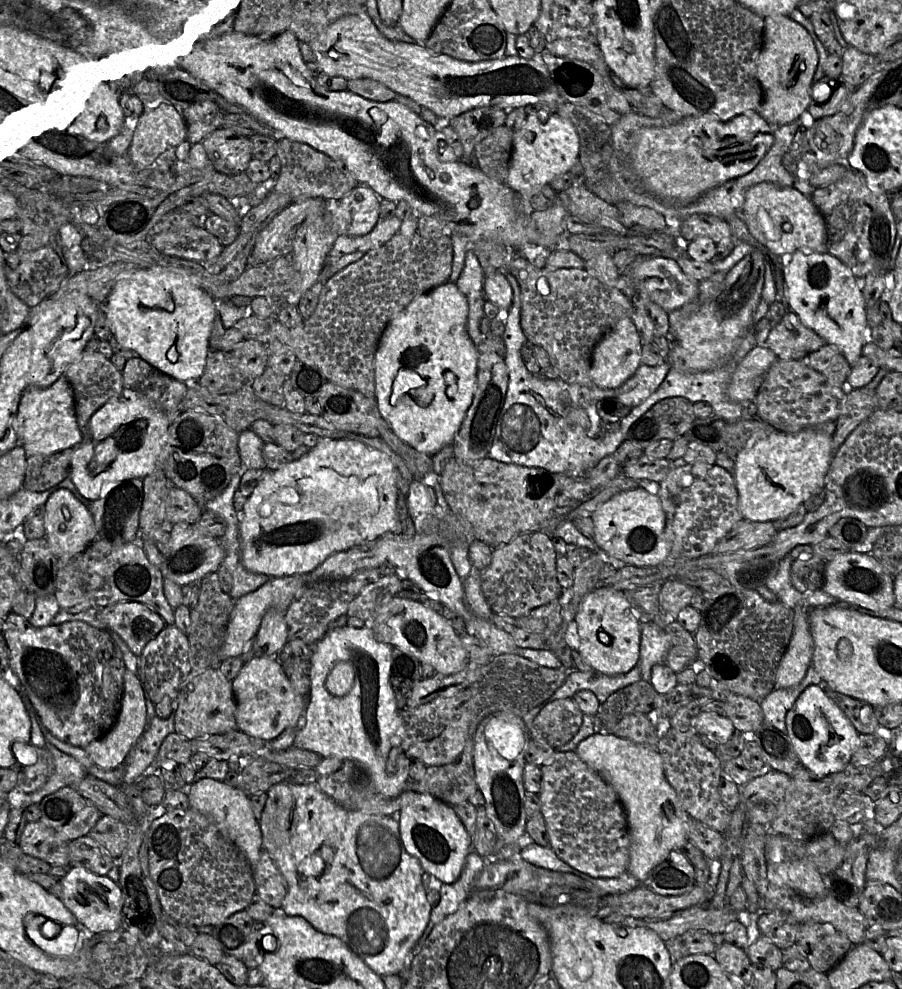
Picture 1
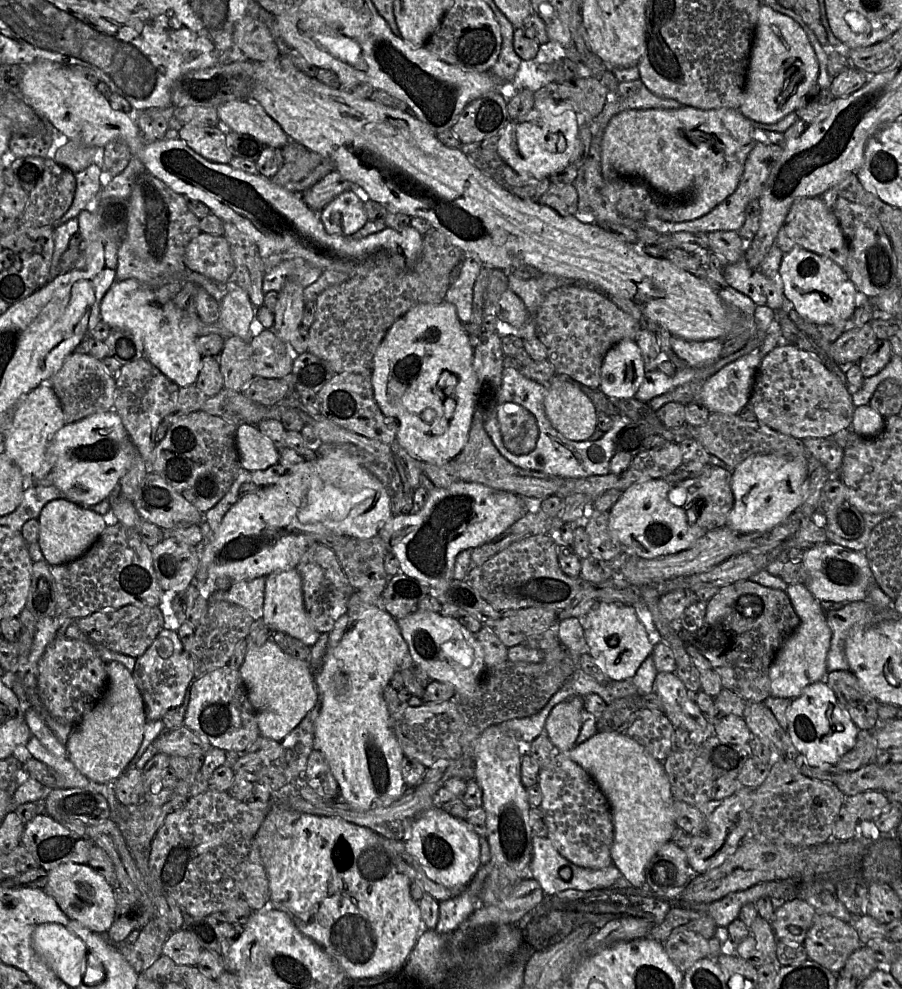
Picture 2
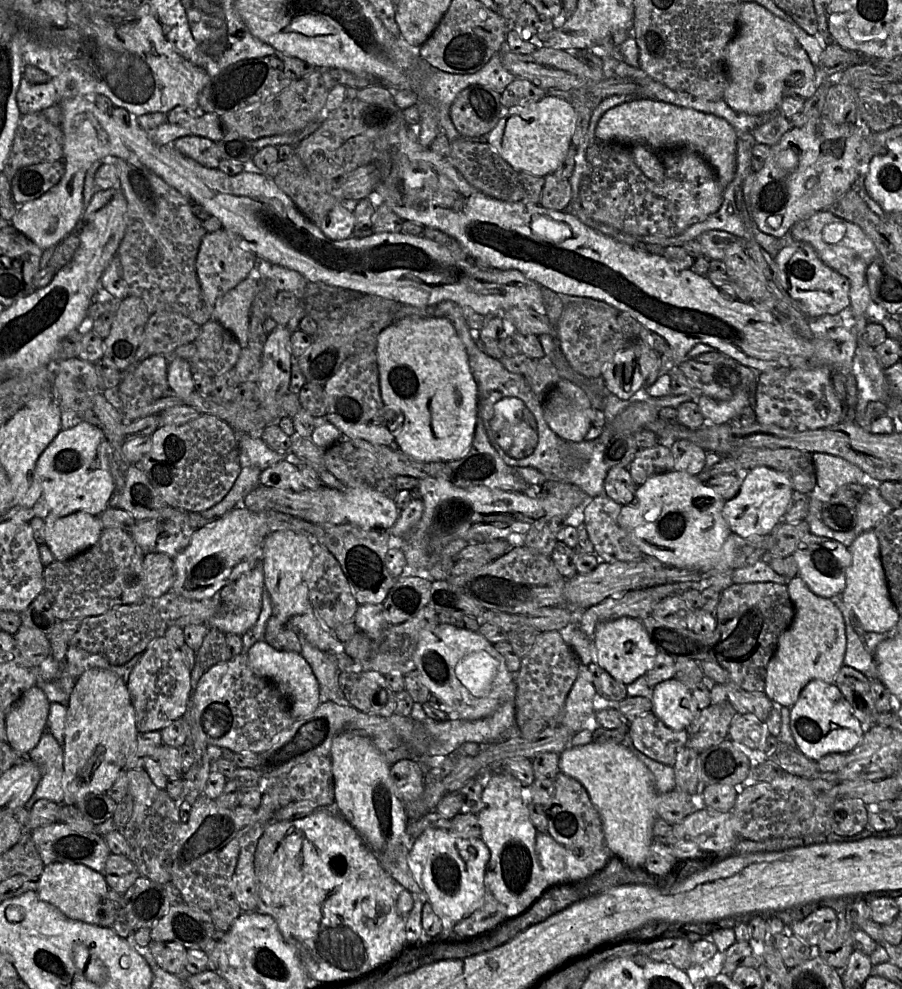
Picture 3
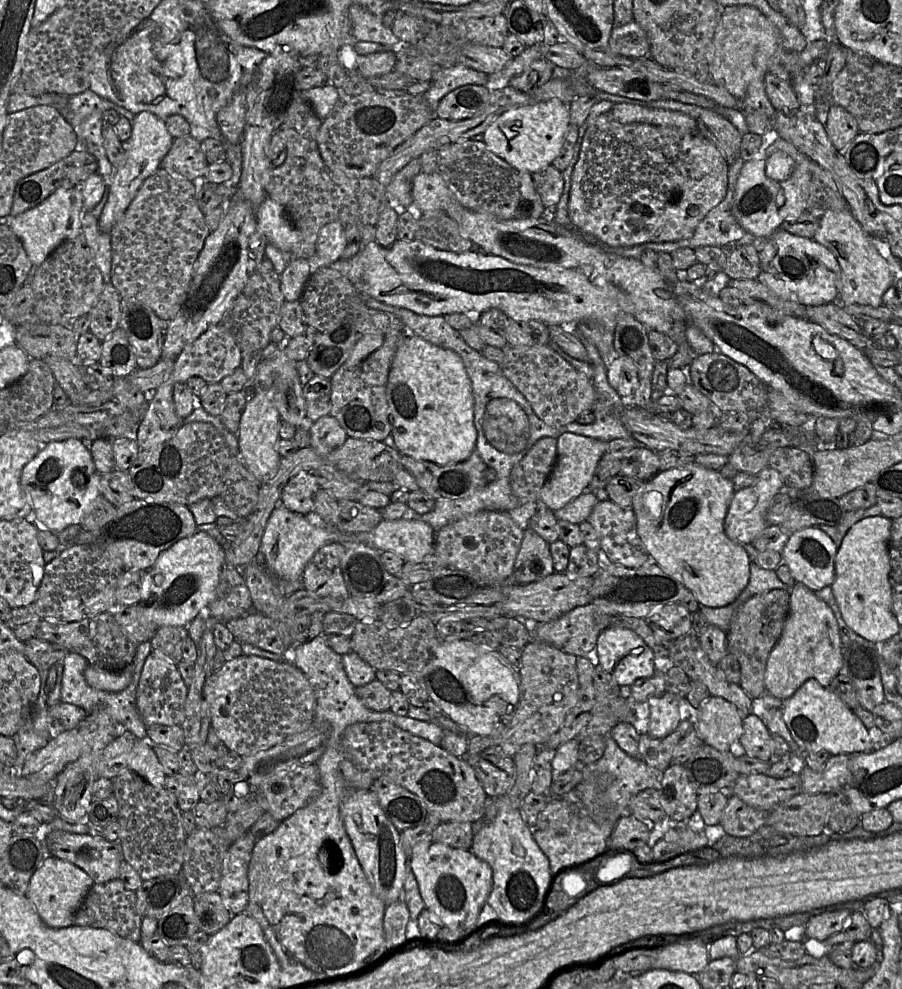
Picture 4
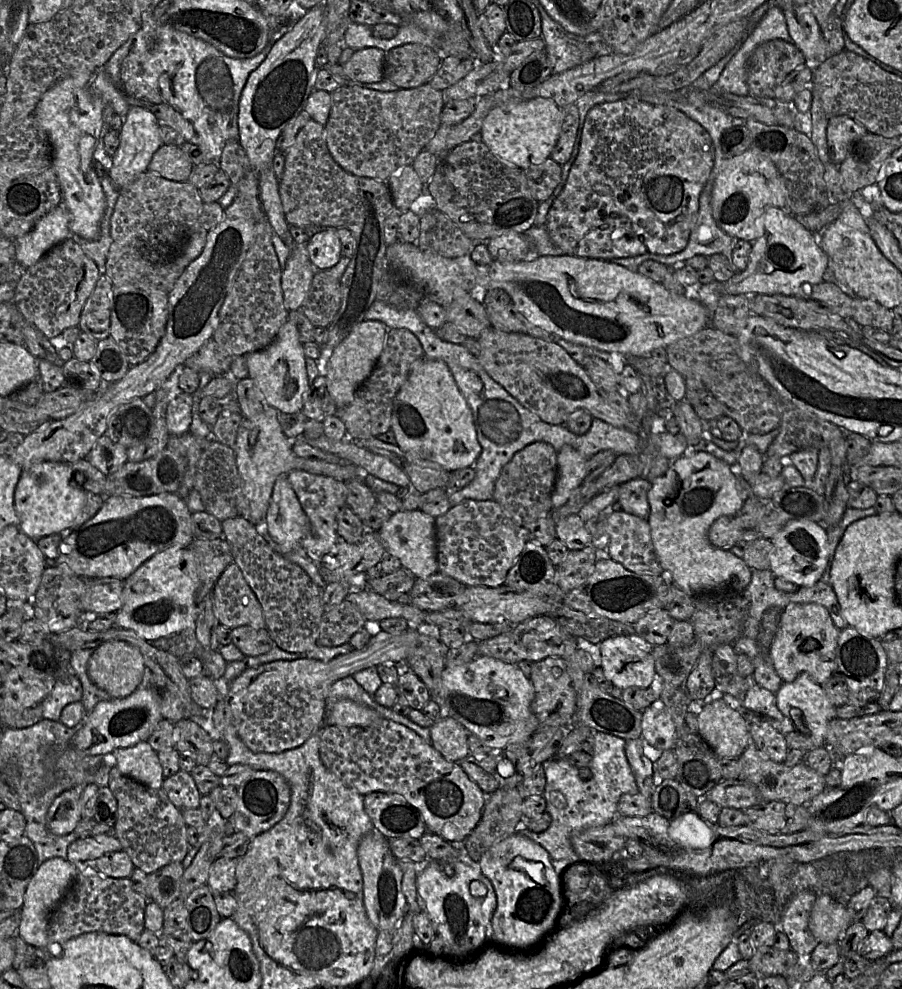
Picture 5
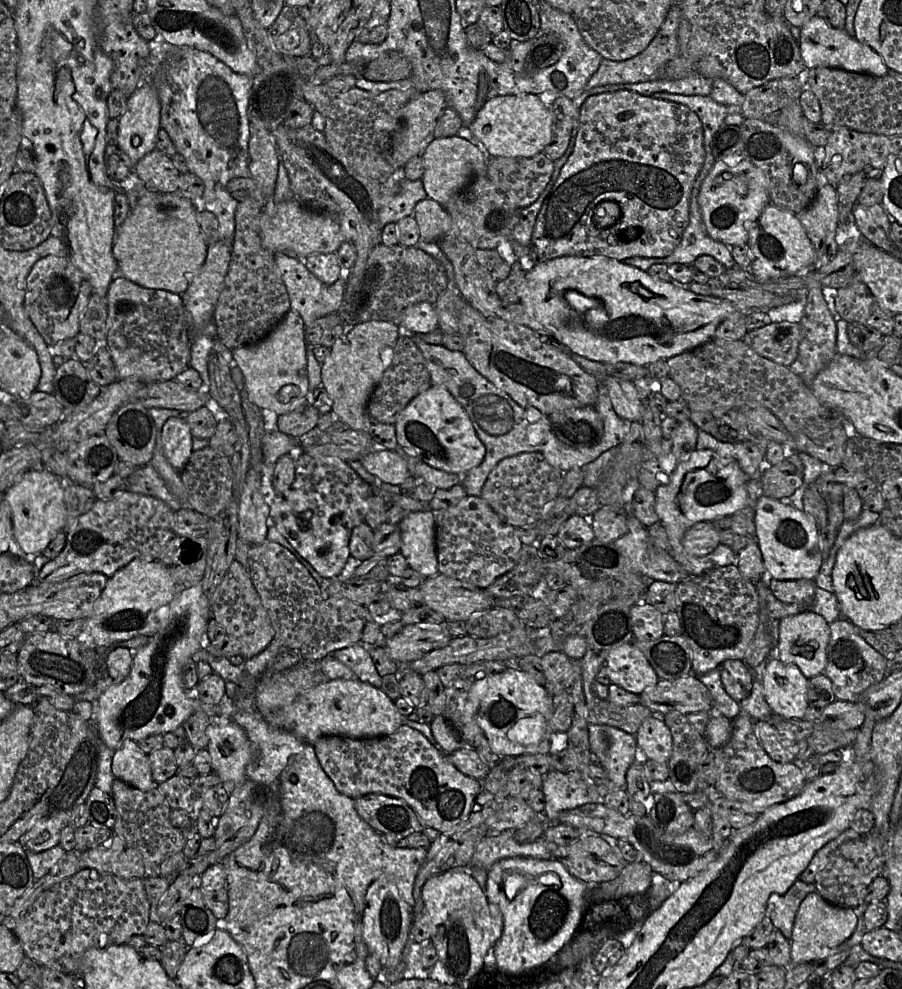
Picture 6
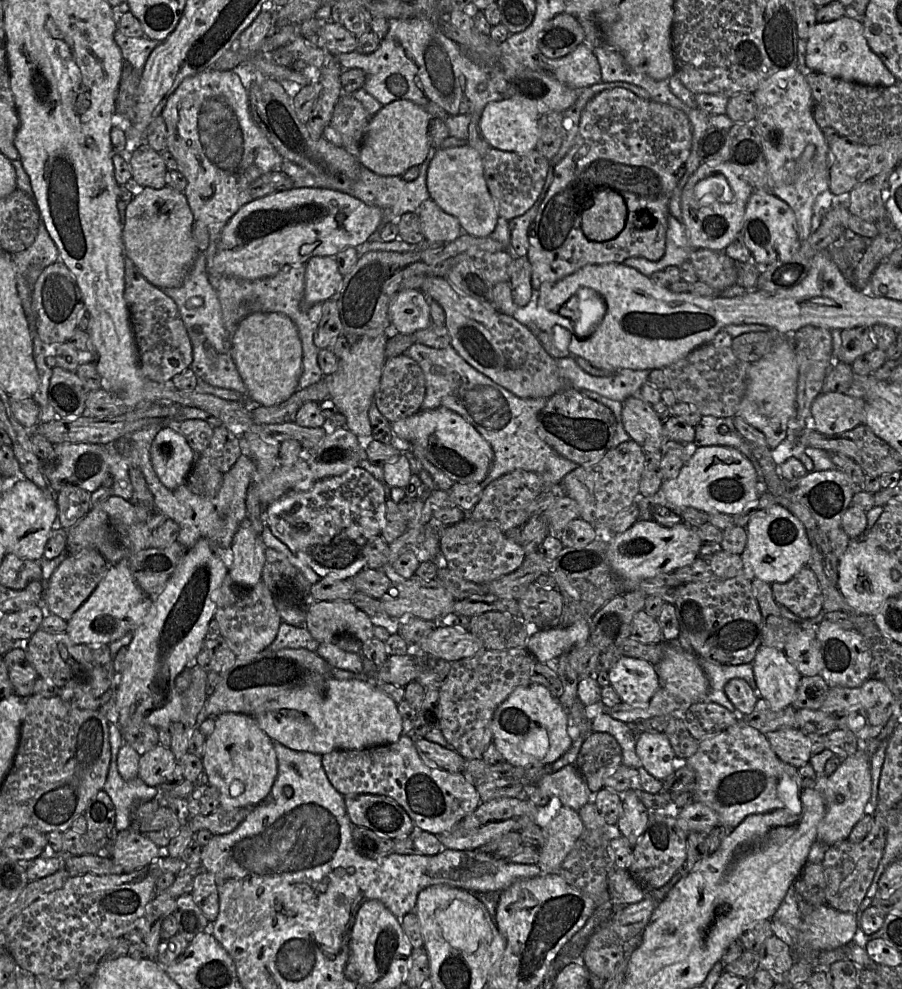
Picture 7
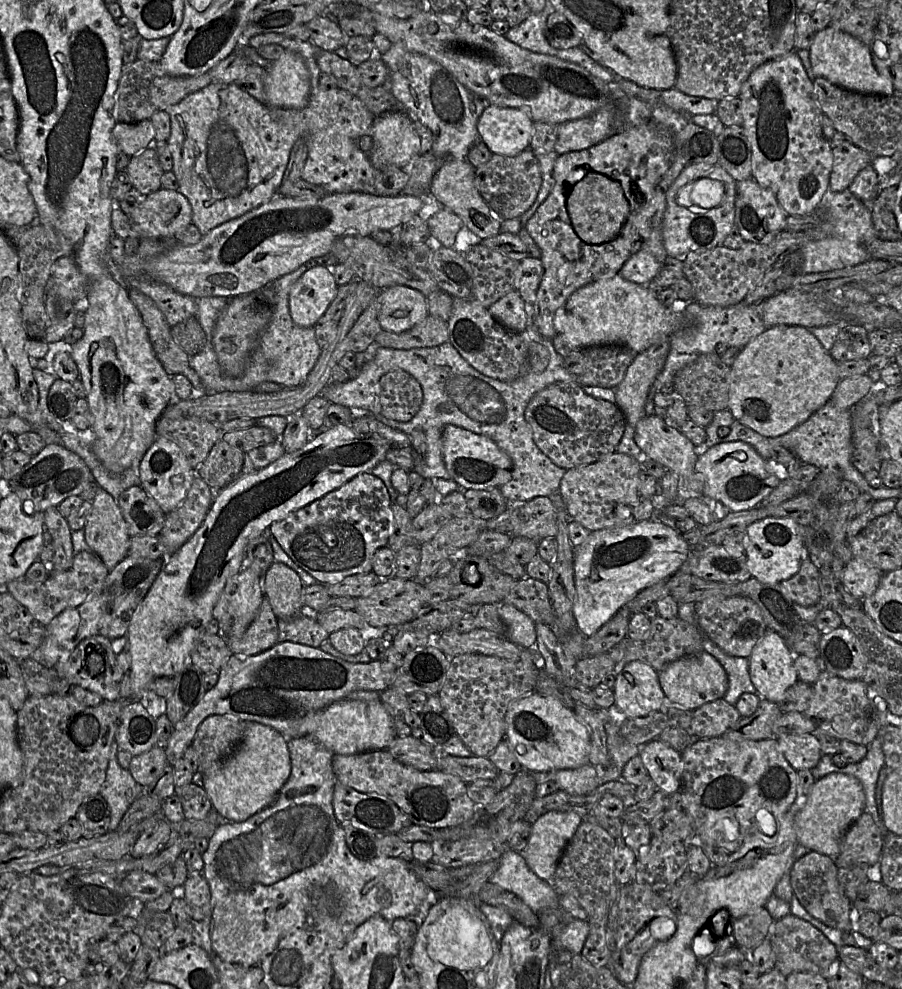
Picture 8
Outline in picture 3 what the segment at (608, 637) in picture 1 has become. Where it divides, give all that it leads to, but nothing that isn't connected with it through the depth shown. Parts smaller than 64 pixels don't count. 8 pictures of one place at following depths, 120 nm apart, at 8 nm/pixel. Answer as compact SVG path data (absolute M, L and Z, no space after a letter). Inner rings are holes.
M627 616L598 623L593 634L593 644L594 661L625 685L646 675L653 667L658 653L642 621Z

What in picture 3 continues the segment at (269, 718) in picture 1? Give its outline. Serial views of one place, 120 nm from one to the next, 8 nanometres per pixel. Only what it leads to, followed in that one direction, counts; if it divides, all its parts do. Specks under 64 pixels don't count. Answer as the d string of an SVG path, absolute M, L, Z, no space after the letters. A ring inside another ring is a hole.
M258 640L248 650L247 658L254 673L271 681L287 699L291 715L295 720L312 714L320 705L318 681L301 654L279 651L271 647L265 640Z

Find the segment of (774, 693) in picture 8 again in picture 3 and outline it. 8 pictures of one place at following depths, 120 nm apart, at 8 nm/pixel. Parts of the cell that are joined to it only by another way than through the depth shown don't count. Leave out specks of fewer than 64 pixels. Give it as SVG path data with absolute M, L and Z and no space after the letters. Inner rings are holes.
M811 680L790 707L790 729L798 749L810 760L829 754L847 754L862 743L864 733L852 707L834 684Z

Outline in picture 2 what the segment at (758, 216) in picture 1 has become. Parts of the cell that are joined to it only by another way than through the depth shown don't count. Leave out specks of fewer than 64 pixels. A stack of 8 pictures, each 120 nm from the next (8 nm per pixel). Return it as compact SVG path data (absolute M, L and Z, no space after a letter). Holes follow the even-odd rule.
M820 197L796 199L777 233L775 243L783 253L800 247L815 254L824 256L845 269L848 257L846 238L832 210Z

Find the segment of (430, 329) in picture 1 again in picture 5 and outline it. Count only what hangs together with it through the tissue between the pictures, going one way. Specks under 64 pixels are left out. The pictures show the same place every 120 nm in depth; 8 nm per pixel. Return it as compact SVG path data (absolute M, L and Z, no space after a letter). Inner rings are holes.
M424 358L415 364L395 396L391 429L407 458L436 463L448 472L473 466L481 453L472 411L450 369L440 360Z

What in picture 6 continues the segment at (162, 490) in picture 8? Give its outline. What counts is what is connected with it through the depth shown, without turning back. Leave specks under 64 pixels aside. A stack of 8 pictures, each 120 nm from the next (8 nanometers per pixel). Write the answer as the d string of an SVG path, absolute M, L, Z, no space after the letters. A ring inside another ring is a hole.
M185 416L169 418L161 431L163 453L168 463L181 472L192 452L192 435Z

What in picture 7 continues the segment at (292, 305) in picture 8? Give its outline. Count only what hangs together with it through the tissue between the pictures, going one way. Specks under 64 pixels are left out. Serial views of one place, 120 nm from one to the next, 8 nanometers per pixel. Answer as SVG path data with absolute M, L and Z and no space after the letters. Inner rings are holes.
M314 256L306 262L305 289L301 309L333 298L340 290L344 276L339 272L335 257Z

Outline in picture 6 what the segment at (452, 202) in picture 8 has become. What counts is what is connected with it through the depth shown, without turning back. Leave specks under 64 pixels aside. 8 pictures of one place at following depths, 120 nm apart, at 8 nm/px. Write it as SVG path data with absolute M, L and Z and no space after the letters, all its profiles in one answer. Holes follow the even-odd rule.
M458 136L433 139L422 154L422 159L424 164L422 183L427 196L443 207L461 194L474 177L487 175L486 157L475 145Z

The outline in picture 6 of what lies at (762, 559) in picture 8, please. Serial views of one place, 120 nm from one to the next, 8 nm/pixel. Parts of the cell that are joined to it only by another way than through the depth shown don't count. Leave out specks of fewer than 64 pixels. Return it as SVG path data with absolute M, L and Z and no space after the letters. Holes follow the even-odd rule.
M764 495L751 501L750 509L754 509L755 538L769 578L814 580L822 565L820 535L814 521L789 502Z

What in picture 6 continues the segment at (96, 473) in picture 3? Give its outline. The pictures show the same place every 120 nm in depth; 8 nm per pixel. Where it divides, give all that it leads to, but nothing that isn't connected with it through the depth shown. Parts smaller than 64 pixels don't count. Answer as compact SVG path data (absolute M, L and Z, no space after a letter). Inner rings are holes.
M44 467L32 468L21 475L4 493L11 511L14 542L26 557L40 555L56 534L64 531L65 484L65 480Z

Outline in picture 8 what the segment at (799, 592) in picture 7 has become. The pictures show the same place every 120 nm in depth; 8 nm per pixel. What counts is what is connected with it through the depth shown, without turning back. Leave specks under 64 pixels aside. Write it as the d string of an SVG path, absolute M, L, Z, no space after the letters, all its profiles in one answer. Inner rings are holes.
M806 557L802 560L798 572L781 581L778 586L793 604L805 607L815 605L821 597L819 568Z

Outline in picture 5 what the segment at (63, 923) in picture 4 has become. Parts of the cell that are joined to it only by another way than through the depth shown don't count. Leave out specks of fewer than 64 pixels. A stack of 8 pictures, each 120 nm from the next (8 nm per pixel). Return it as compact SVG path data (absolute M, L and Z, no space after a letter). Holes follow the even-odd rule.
M56 857L39 864L27 886L21 908L21 922L17 934L25 943L34 948L47 948L49 918L78 875L77 868L67 859Z

